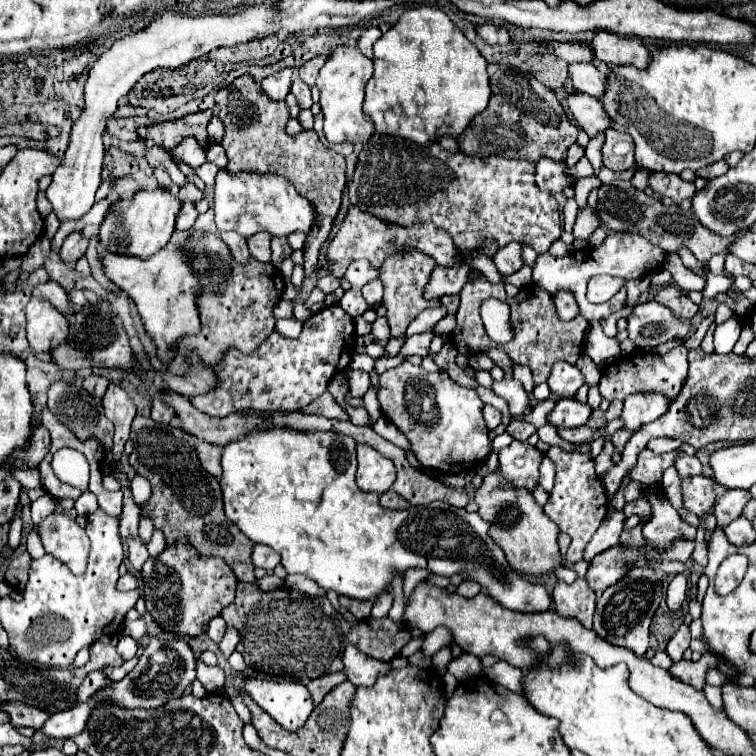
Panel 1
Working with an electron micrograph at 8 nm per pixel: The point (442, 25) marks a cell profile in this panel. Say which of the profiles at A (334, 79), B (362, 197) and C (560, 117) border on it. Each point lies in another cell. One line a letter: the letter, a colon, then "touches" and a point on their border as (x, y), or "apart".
A: touches (363, 110)
B: touches (406, 139)
C: touches (482, 111)

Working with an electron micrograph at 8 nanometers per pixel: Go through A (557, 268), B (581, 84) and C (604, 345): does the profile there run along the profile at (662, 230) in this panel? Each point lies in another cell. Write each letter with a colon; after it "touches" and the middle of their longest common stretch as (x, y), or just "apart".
A: touches (640, 236)
B: apart
C: apart

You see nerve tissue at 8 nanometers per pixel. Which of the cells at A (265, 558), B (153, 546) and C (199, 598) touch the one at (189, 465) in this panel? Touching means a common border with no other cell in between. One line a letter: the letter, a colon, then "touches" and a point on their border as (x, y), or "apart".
A: touches (251, 554)
B: touches (163, 534)
C: touches (207, 556)

